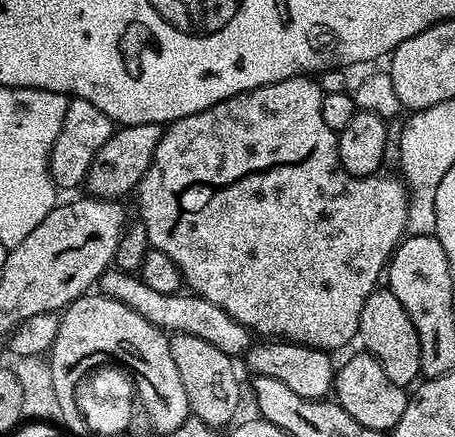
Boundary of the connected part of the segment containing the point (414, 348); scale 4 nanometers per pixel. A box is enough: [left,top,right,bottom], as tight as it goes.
[358,286,422,388]

